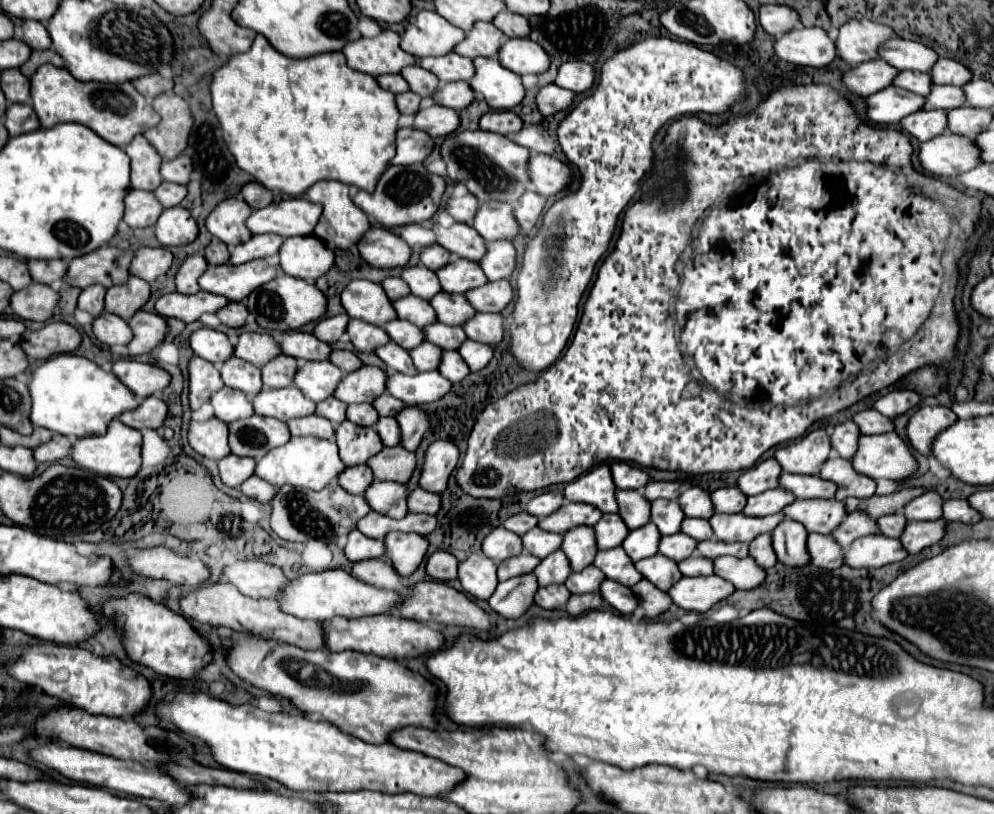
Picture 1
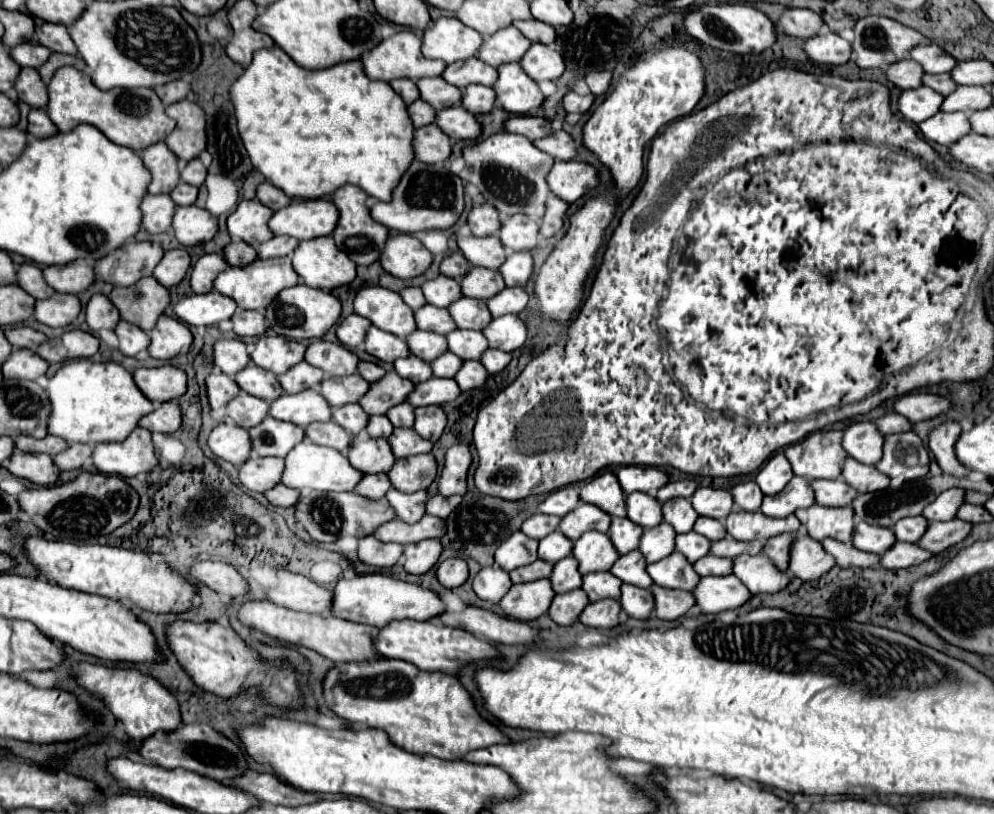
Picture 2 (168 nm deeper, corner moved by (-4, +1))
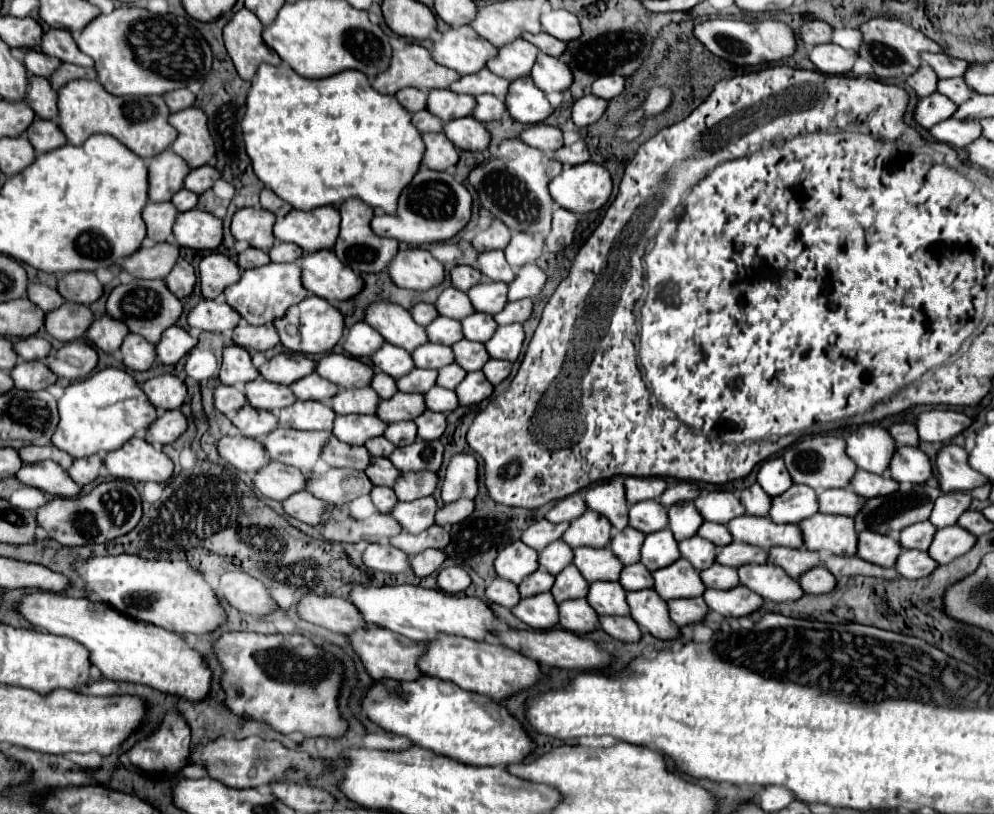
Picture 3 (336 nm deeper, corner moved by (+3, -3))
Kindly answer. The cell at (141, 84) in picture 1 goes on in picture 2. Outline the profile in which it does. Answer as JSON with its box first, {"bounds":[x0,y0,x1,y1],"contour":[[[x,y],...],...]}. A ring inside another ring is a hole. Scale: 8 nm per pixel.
{"bounds":[155,79,191,105],"contour":[[[179,79],[179,81],[173,81],[173,83],[165,83],[165,87],[155,87],[155,91],[165,105],[171,105],[171,103],[185,99],[187,93],[191,91],[191,85],[183,79]]]}

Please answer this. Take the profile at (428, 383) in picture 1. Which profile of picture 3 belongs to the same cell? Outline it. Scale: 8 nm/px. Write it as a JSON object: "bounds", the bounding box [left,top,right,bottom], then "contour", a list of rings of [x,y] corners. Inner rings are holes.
{"bounds":[424,385,458,413],"contour":[[[438,385],[424,393],[424,403],[426,403],[426,407],[428,407],[430,411],[440,411],[440,413],[454,411],[454,409],[458,407],[456,393],[450,391],[450,389],[438,387]]]}

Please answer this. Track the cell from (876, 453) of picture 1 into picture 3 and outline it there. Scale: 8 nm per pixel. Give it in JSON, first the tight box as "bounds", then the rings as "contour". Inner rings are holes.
{"bounds":[890,445,932,483],"contour":[[[902,445],[896,447],[892,459],[890,459],[890,477],[898,483],[924,483],[932,475],[932,465],[926,453],[922,453],[918,447]]]}

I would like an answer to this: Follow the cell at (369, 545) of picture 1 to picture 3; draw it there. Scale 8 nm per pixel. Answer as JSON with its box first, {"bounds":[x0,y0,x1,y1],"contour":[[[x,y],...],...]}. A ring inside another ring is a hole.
{"bounds":[362,543,408,573],"contour":[[[370,543],[366,551],[362,553],[362,563],[372,569],[372,571],[382,571],[382,573],[402,573],[406,571],[408,565],[408,555],[392,545],[378,545]]]}

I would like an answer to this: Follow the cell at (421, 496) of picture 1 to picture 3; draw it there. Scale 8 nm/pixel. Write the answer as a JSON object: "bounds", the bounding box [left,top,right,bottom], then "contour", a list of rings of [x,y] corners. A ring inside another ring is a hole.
{"bounds":[436,499,474,525],"contour":[[[458,499],[450,505],[444,505],[436,511],[436,523],[444,525],[444,523],[458,523],[462,519],[466,519],[470,513],[474,511],[474,501],[470,499]]]}

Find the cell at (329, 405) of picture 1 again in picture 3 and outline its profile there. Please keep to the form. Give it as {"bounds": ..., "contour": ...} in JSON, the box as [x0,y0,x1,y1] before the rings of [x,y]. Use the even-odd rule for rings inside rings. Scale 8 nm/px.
{"bounds":[332,415,386,445],"contour":[[[338,415],[332,433],[350,445],[364,445],[366,439],[382,435],[386,423],[374,415]]]}

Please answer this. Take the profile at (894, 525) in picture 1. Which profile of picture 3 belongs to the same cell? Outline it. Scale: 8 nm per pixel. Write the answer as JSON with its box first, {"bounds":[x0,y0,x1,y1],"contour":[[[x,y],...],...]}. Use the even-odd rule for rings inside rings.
{"bounds":[898,521,936,551],"contour":[[[920,521],[916,525],[910,525],[906,529],[900,531],[898,543],[904,549],[920,549],[920,551],[928,551],[932,537],[936,533],[936,527],[930,521]]]}

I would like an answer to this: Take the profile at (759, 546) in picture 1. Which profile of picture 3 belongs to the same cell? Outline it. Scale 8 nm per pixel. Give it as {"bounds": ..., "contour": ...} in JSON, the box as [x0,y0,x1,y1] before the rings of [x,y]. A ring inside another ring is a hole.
{"bounds":[768,547,820,577],"contour":[[[772,547],[768,549],[768,561],[782,567],[790,577],[800,577],[802,571],[808,571],[820,565],[820,555],[808,551],[806,547],[792,549],[792,547]]]}

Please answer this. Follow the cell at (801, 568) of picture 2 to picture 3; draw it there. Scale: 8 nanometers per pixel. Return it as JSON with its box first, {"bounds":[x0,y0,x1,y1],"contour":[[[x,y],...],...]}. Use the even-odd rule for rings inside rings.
{"bounds":[798,563,836,593],"contour":[[[820,563],[818,567],[812,567],[810,571],[804,571],[800,577],[798,577],[798,583],[802,587],[804,593],[828,593],[834,589],[836,585],[836,579],[830,571],[826,571],[826,567]]]}

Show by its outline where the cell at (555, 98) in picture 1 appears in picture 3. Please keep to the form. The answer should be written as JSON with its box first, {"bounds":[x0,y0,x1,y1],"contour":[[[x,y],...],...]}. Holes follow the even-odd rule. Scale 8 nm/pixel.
{"bounds":[572,95,606,127],"contour":[[[586,95],[572,105],[572,121],[576,127],[586,127],[586,125],[598,121],[602,117],[604,109],[606,109],[606,99]]]}

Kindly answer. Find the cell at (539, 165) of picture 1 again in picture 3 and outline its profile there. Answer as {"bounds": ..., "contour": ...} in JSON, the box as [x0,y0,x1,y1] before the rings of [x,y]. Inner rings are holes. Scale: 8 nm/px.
{"bounds":[548,161,612,213],"contour":[[[586,161],[582,165],[564,167],[562,173],[550,181],[548,191],[560,207],[572,213],[588,213],[608,201],[612,179],[602,165]]]}

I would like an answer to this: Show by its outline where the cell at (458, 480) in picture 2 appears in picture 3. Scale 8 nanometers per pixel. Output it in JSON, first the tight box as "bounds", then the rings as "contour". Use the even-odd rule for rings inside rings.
{"bounds":[442,453,478,503],"contour":[[[458,453],[446,467],[442,485],[442,501],[452,503],[458,499],[474,499],[478,493],[478,463],[474,455]]]}

